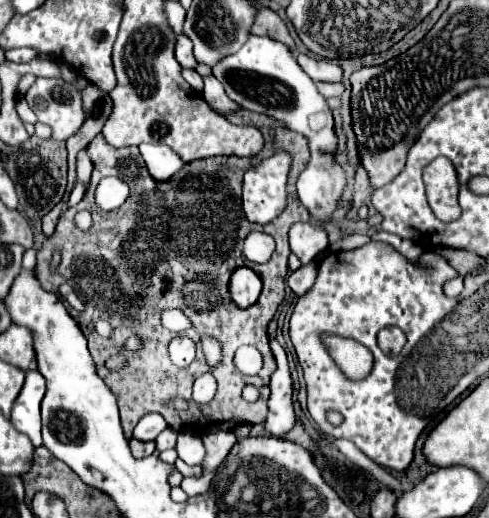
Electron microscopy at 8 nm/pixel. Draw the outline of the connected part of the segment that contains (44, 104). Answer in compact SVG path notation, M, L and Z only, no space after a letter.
M37 79L25 101L37 119L53 129L53 139L67 139L83 125L81 93L63 79Z

